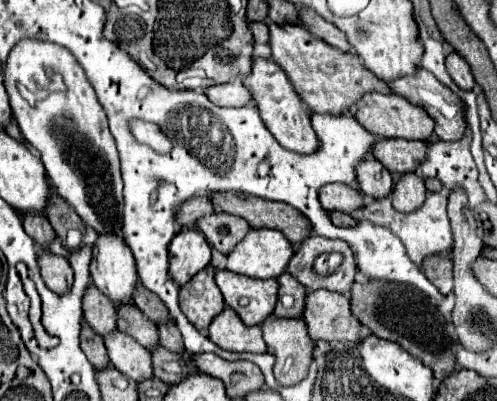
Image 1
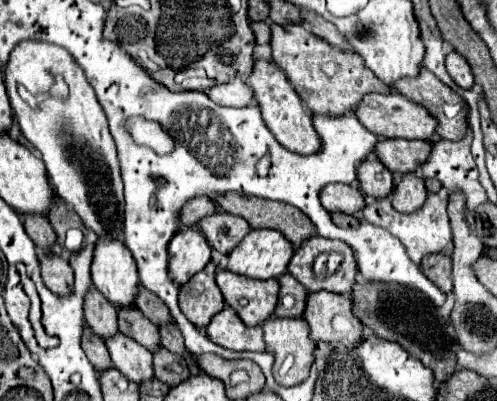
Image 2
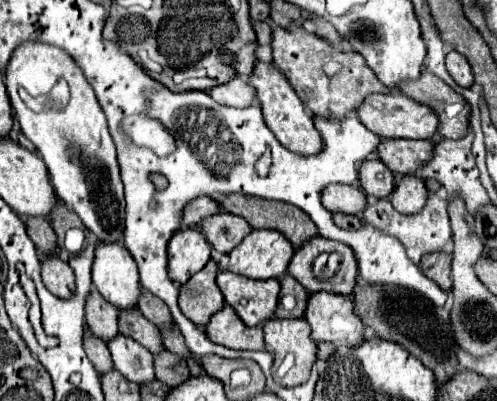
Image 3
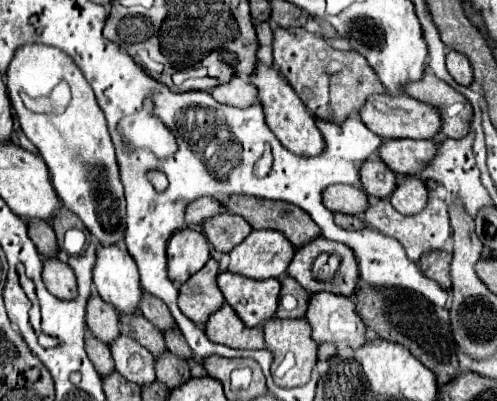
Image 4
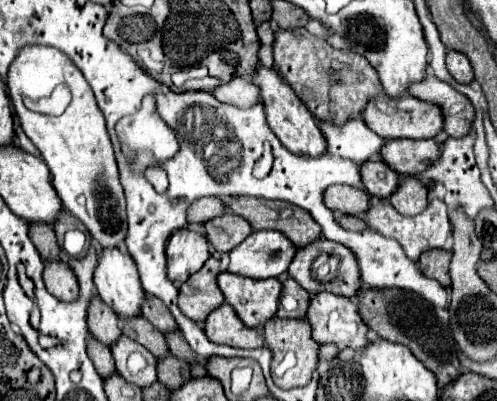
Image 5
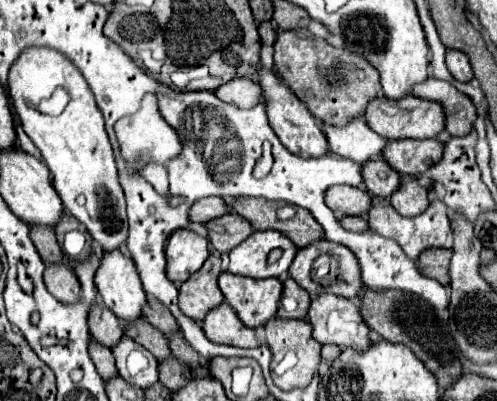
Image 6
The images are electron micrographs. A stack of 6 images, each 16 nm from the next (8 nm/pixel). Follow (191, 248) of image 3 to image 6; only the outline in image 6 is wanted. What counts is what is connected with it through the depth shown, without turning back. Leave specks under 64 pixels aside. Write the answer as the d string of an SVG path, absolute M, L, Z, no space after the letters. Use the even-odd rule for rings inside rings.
M176 230L168 238L166 260L168 260L168 280L180 284L188 280L208 258L210 244L206 238L192 230Z

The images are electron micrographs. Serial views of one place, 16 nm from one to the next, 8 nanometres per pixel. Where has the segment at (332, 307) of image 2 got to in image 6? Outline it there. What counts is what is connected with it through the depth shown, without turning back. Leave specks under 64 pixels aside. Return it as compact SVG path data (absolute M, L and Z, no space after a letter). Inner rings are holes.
M320 294L318 298L312 300L310 304L310 322L314 326L314 340L318 340L320 344L336 344L342 348L352 348L352 350L368 350L372 346L370 340L370 328L368 324L364 324L364 318L360 316L360 308L356 306L356 302L342 298L342 296L334 296L334 294Z

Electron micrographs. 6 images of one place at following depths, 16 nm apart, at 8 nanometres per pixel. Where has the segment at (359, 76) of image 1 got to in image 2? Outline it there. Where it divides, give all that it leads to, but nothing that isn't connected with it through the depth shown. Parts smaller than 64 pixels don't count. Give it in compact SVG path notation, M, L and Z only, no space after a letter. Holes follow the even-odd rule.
M278 26L272 28L272 58L274 64L286 72L292 88L300 96L300 100L308 106L312 114L320 116L344 116L352 112L362 96L370 92L388 90L388 86L376 80L376 74L364 64L364 58L356 52L340 52L312 32L306 32L302 26Z

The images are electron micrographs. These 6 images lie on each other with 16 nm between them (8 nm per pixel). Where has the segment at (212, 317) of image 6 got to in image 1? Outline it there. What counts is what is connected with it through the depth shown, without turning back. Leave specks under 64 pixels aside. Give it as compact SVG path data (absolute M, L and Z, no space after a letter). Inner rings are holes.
M224 308L214 316L208 326L208 338L224 350L234 352L264 352L266 344L262 340L260 326L246 326L232 308Z

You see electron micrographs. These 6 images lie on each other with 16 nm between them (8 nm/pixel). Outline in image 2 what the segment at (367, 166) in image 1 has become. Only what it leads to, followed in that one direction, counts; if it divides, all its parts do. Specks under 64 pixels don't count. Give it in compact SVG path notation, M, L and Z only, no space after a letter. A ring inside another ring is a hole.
M368 158L358 166L358 180L364 194L386 198L394 190L392 172L376 158Z

